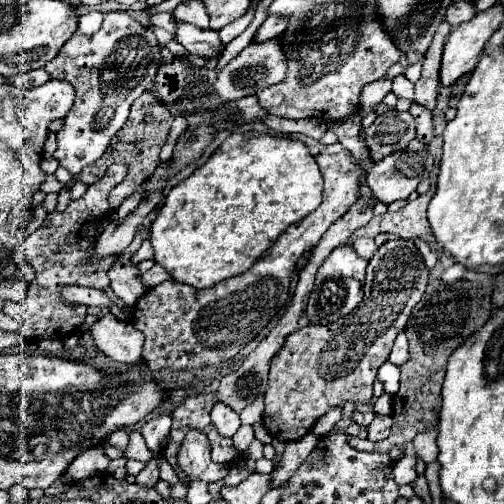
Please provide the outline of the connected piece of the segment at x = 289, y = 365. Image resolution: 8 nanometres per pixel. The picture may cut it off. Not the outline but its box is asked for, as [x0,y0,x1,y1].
[263,240,429,442]

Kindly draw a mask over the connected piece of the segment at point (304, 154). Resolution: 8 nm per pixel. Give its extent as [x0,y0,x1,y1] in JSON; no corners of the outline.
[149,133,323,288]

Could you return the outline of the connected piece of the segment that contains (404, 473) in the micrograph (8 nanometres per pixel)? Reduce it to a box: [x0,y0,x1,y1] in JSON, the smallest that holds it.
[393,441,417,484]

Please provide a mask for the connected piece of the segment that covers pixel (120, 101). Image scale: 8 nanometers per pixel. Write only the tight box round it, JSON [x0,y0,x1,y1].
[45,12,161,174]

